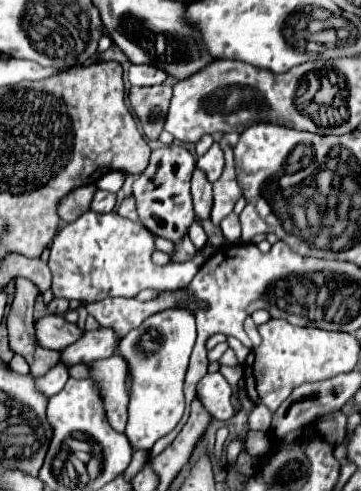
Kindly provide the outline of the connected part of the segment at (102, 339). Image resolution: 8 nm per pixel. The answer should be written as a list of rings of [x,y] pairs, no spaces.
[[[99,327],[95,331],[85,331],[79,341],[69,345],[61,353],[61,361],[69,367],[69,365],[77,365],[77,363],[91,363],[95,359],[111,357],[115,353],[119,341],[121,341],[119,335],[107,327]]]

